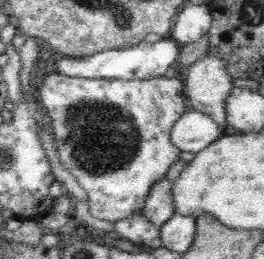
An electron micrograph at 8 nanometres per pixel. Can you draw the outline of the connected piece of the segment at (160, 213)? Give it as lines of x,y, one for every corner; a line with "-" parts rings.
161,180
151,188
147,197
144,215
161,228
176,213
174,208
173,186
169,180

